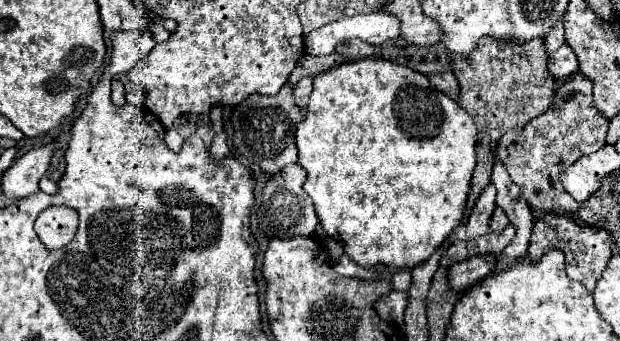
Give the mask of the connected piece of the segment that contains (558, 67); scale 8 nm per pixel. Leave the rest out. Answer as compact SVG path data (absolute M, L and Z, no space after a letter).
M562 45L558 51L554 51L548 59L548 71L554 75L554 79L564 79L570 77L572 73L578 71L578 59L574 51L568 45Z

